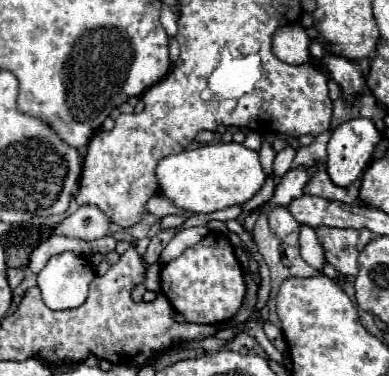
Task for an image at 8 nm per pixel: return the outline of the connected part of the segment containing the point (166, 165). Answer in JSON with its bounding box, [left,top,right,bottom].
[156,141,266,213]

